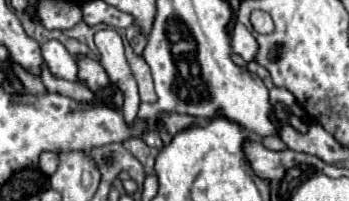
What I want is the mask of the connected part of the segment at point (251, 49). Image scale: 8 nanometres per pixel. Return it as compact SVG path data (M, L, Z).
M235 23L233 33L231 33L231 47L235 53L239 53L247 63L255 59L257 51L259 51L259 43L255 41L255 37L251 35L251 31L243 25L243 23Z

